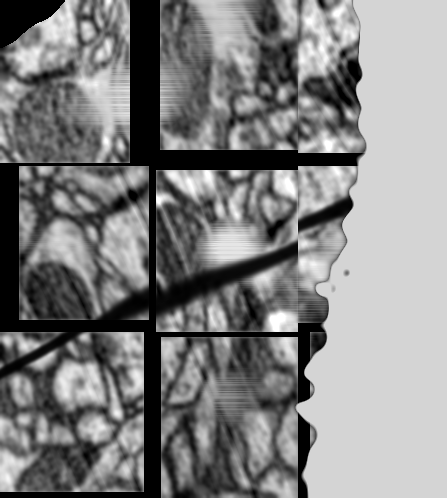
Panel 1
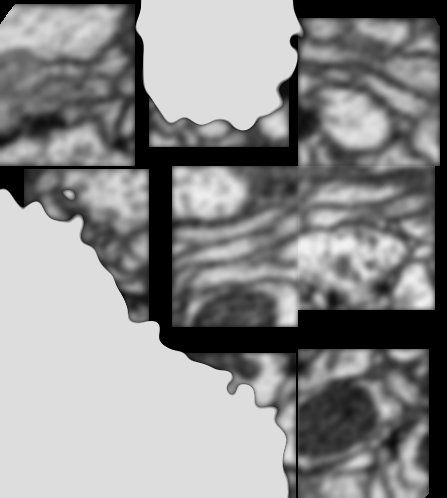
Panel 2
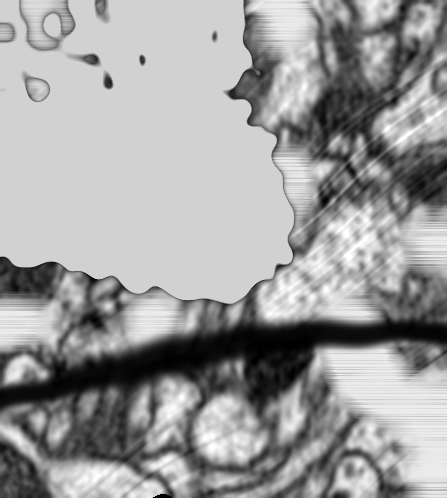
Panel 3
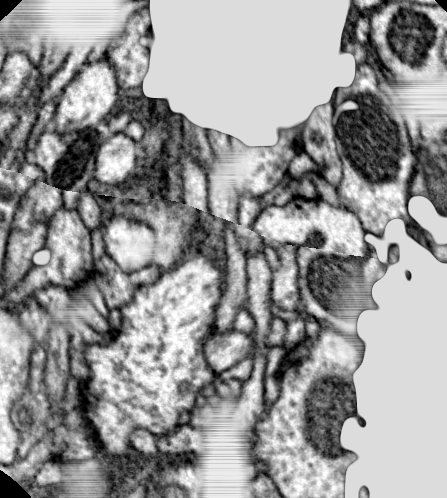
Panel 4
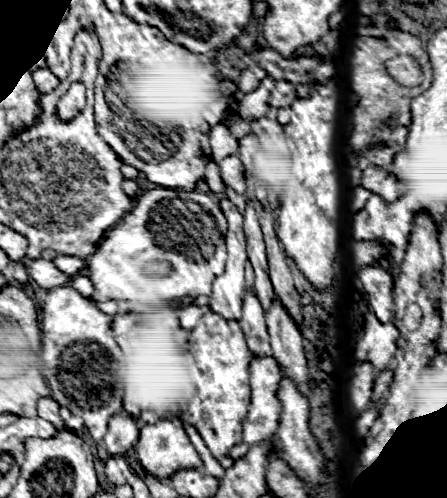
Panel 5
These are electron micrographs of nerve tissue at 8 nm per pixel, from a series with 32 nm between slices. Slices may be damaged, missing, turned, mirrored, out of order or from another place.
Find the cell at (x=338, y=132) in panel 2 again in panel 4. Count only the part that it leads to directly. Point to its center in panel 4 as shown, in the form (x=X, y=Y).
(x=88, y=100)

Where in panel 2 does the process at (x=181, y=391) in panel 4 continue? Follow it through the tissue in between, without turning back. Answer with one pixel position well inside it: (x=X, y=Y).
(x=127, y=185)

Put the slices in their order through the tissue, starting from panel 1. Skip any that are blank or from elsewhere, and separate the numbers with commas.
1, 5, 3, 2, 4

